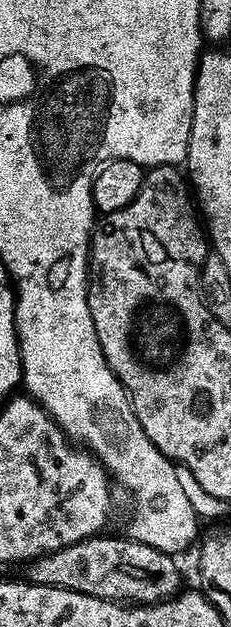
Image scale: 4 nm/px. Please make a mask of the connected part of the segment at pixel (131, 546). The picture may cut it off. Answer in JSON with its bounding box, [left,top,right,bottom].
[29,533,180,605]

